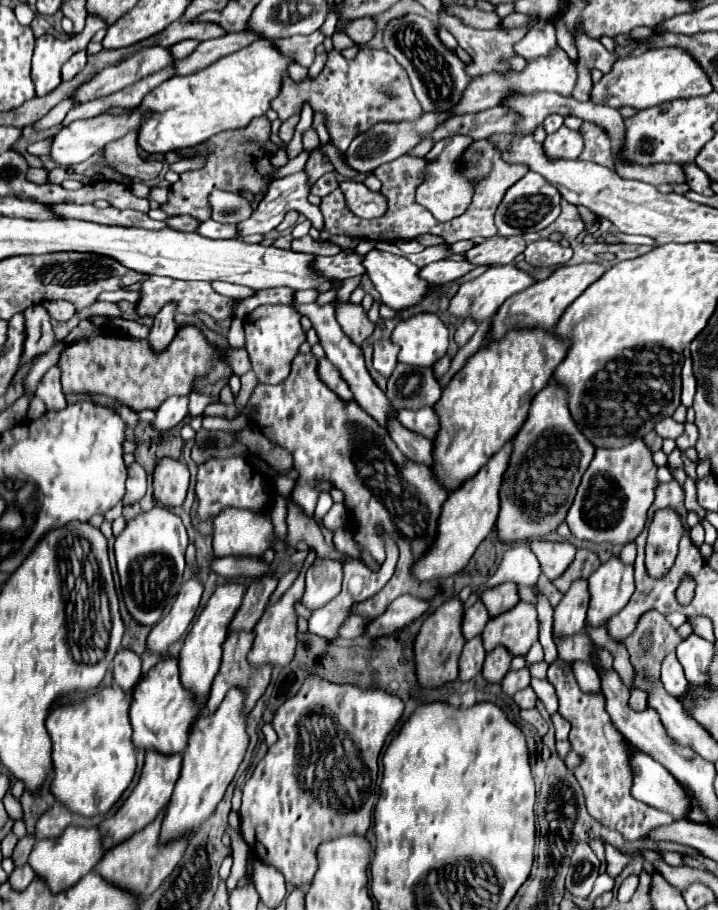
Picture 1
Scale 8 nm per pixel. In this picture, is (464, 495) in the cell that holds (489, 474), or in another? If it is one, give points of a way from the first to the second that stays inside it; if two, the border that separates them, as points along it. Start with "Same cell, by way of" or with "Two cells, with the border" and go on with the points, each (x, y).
Same cell, by way of (480, 491)

